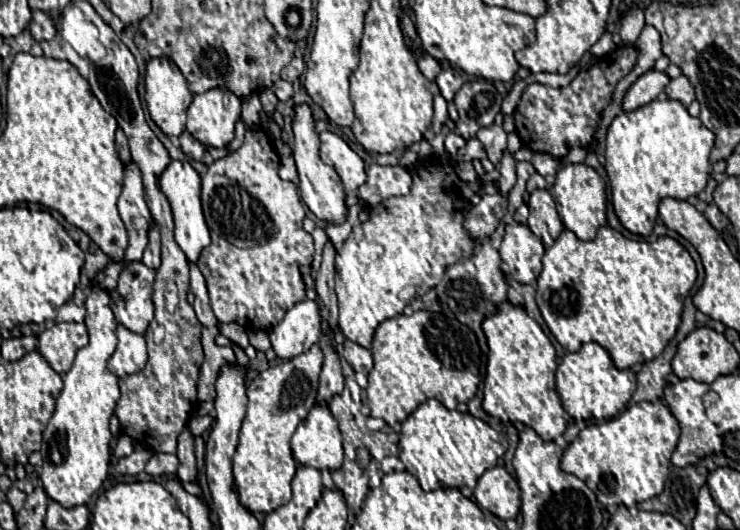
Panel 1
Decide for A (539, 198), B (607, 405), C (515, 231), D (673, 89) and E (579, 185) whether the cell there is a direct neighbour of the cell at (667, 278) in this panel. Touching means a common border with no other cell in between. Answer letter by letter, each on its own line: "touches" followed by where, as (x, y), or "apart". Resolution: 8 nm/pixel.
A: touches (555, 238)
B: touches (607, 353)
C: touches (541, 268)
D: apart
E: touches (595, 234)

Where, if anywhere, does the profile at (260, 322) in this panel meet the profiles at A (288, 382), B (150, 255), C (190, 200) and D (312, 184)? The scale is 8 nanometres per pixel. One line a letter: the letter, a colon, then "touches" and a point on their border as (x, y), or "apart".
A: apart
B: apart
C: touches (204, 220)
D: touches (301, 198)

